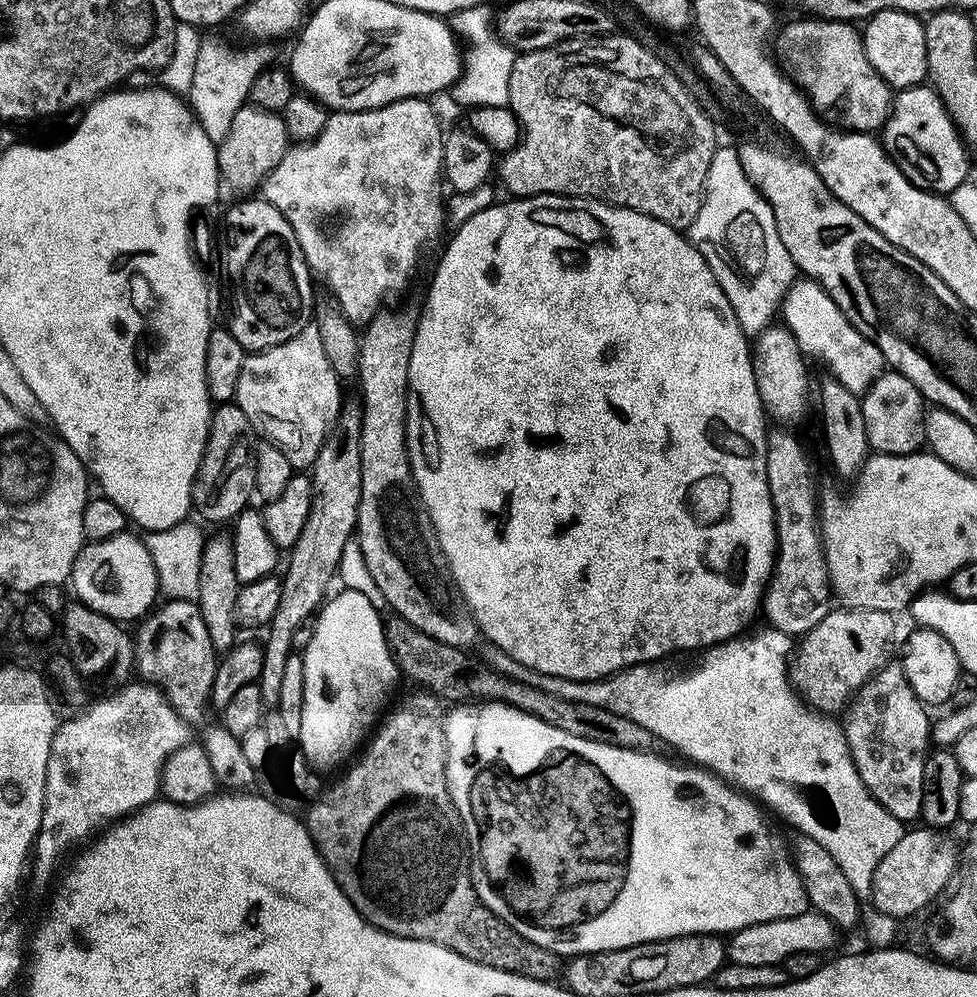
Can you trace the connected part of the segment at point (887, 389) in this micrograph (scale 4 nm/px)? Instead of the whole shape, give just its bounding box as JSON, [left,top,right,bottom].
[862,370,926,456]

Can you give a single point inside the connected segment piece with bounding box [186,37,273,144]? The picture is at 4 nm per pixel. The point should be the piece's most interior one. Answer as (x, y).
(222, 78)

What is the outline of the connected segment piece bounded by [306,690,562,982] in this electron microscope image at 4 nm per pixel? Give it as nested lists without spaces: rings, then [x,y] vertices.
[[[416,691],[405,700],[395,701],[396,709],[377,723],[355,759],[313,802],[306,815],[310,838],[342,894],[346,894],[348,901],[375,928],[407,940],[425,940],[446,946],[462,954],[462,958],[470,958],[470,962],[506,970],[510,974],[555,981],[562,972],[561,957],[522,938],[518,930],[502,922],[502,918],[494,915],[478,898],[474,876],[468,873],[468,856],[464,853],[464,825],[454,810],[446,782],[443,722],[446,712],[443,707],[440,709],[441,701],[435,695]]]

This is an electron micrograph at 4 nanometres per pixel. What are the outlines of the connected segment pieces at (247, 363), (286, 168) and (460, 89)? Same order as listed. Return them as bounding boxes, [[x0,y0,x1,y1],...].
[[234,322,340,470],[262,96,445,326],[448,4,517,108]]

